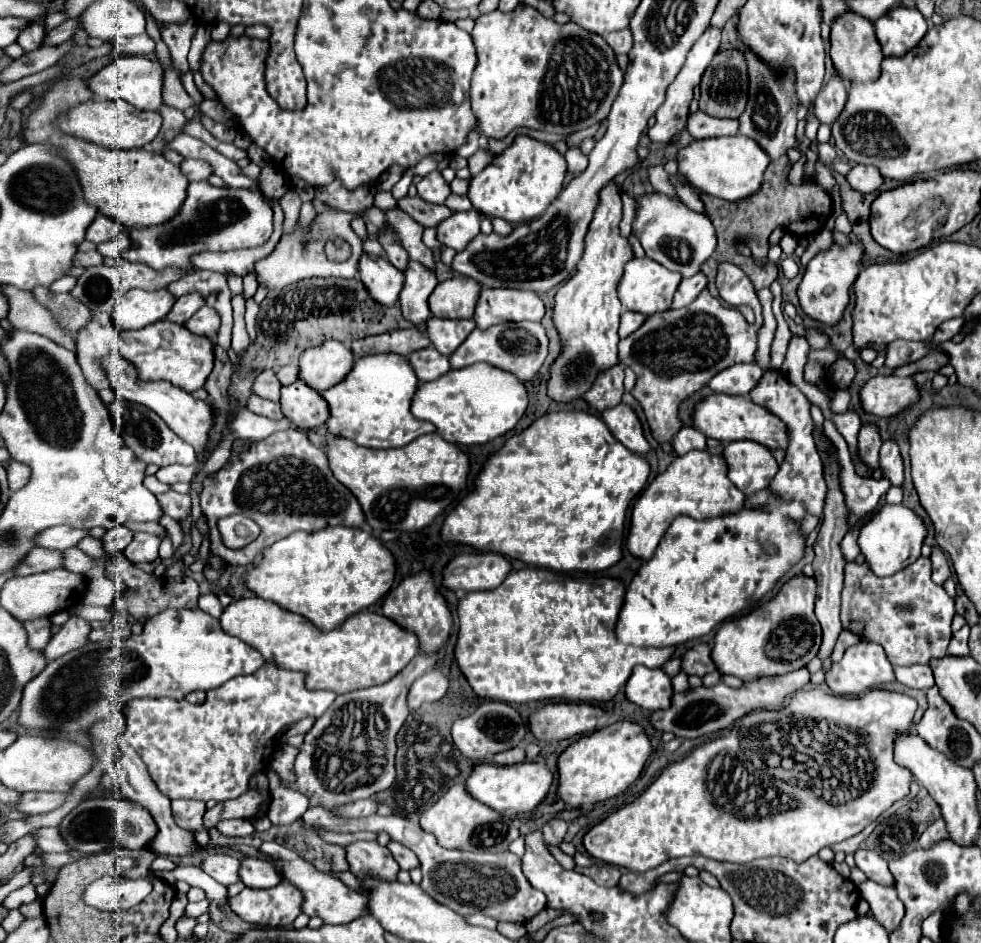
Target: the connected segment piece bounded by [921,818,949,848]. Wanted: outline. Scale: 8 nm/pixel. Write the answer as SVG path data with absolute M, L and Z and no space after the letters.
M943 818L935 820L935 822L921 834L921 846L923 846L923 848L929 848L933 842L937 842L937 840L941 840L941 838L949 838L949 834L947 834L947 830L945 830Z

